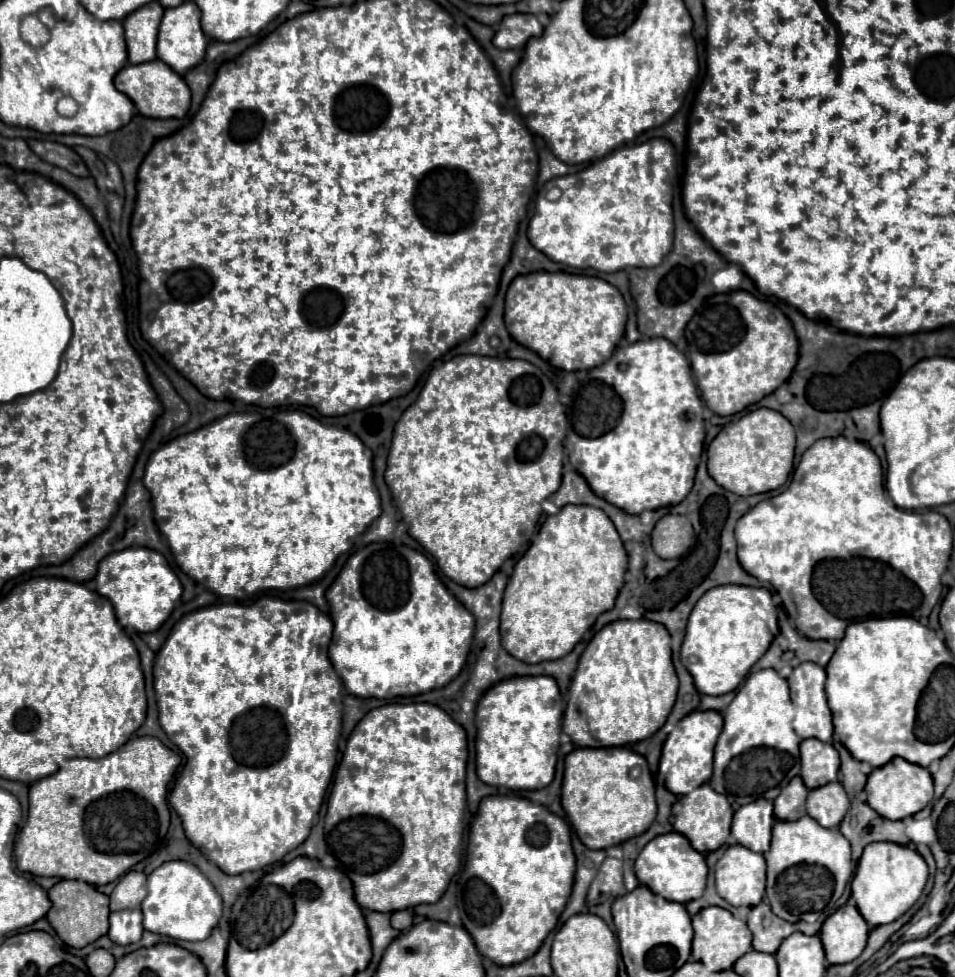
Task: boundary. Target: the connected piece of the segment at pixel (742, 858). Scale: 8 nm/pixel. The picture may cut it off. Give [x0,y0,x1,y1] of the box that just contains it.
[715,846,765,906]

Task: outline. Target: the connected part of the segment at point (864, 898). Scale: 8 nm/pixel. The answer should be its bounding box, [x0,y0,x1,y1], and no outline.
[851,842,927,926]

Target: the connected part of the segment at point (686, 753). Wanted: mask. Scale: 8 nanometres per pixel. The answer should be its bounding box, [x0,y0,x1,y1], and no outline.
[659,710,723,794]

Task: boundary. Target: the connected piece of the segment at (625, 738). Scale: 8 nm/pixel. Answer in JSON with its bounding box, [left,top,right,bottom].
[563,618,679,748]

